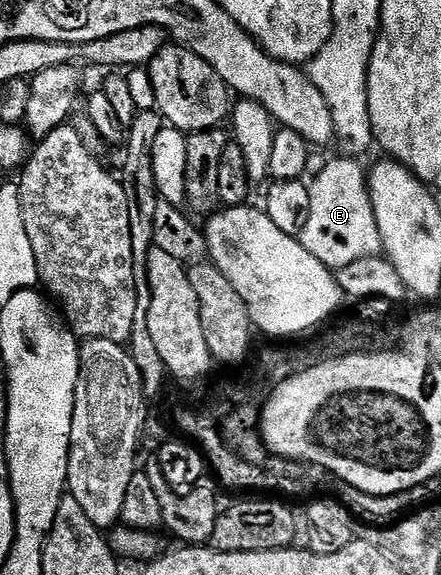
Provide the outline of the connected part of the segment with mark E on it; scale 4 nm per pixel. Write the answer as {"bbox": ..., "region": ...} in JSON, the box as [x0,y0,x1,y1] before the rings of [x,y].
{"bbox":[303,155,383,271],"region":[[[340,155],[334,159],[326,160],[323,171],[308,182],[309,194],[311,195],[311,219],[307,219],[307,227],[303,234],[303,244],[307,251],[316,253],[320,261],[328,264],[329,268],[336,271],[342,265],[355,263],[359,259],[368,257],[380,257],[383,250],[381,248],[381,235],[379,233],[379,223],[375,217],[375,207],[369,194],[369,179],[366,166],[361,166],[360,160],[349,155]]]}

